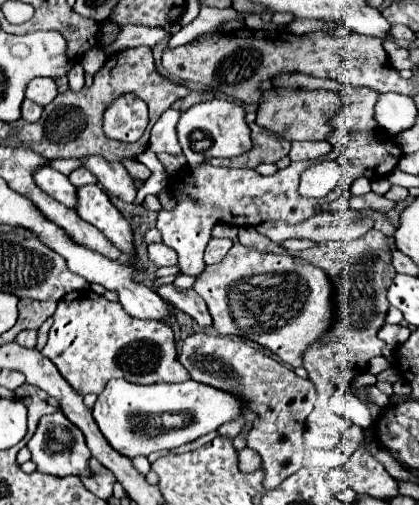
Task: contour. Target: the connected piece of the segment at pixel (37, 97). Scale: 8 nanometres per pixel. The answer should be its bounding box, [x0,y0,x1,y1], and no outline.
[26,77,58,105]

